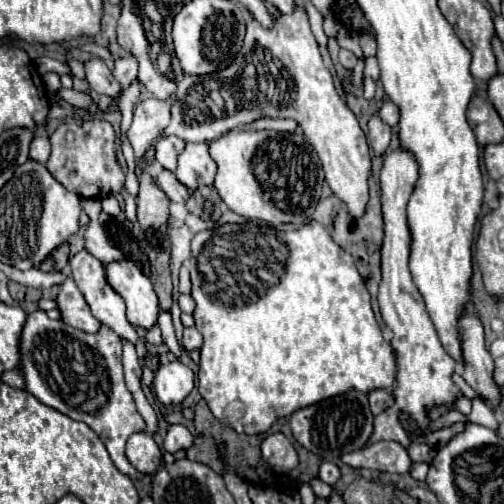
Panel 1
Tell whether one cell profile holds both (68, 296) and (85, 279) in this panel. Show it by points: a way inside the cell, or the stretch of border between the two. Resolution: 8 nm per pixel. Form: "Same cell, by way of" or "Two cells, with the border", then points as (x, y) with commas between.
Two cells, with the border (69, 275), (74, 279), (76, 286), (84, 295), (90, 307), (90, 312), (92, 312), (94, 318), (101, 325)

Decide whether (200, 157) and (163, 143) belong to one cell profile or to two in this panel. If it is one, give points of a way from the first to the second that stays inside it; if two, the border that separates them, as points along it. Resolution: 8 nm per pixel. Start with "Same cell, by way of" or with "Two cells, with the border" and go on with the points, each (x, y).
Two cells, with the border (174, 173), (177, 168), (178, 154), (181, 154), (182, 150), (184, 150), (185, 143)

